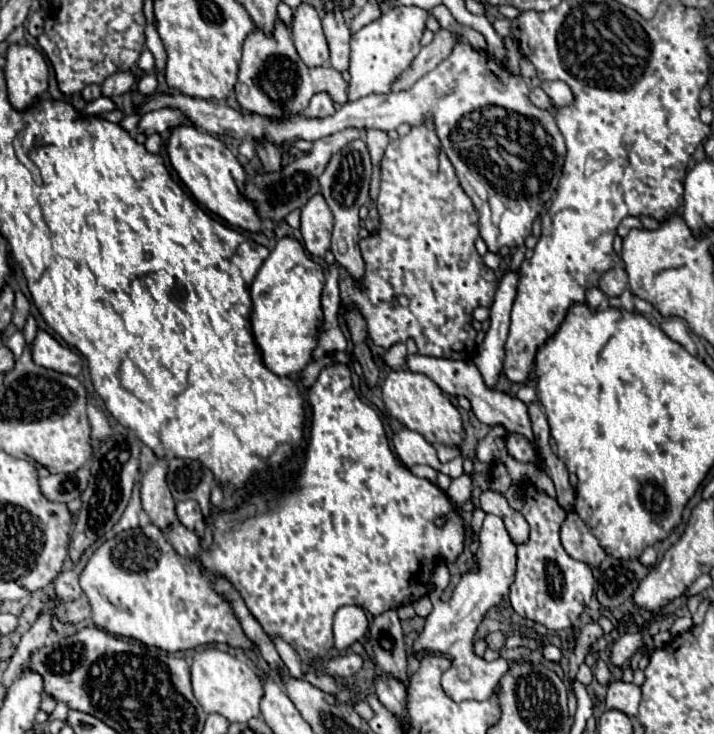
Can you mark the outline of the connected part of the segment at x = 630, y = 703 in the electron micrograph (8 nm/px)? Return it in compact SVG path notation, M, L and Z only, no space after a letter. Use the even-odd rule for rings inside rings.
M612 681L606 695L606 709L616 709L616 711L626 713L628 717L636 717L640 697L642 697L640 687L636 687L634 683Z

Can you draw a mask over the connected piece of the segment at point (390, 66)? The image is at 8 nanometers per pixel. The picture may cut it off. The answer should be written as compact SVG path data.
M394 7L386 9L378 21L372 21L352 35L348 101L358 101L360 97L372 93L392 91L392 83L412 65L412 59L420 51L420 37L426 29L426 17L428 13L418 7Z

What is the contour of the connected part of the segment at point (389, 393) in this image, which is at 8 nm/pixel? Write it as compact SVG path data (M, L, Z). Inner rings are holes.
M408 369L390 371L382 383L382 399L390 417L400 421L410 431L420 433L432 445L436 443L460 445L462 443L464 429L462 429L462 419L460 419L458 409L440 391L440 387L434 381L430 381L426 375L412 373Z

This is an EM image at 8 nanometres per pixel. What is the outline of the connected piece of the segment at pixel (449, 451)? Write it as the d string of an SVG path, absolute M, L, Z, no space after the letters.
M439 445L436 450L437 450L437 456L442 463L454 459L461 453L459 447L446 447L444 445Z

